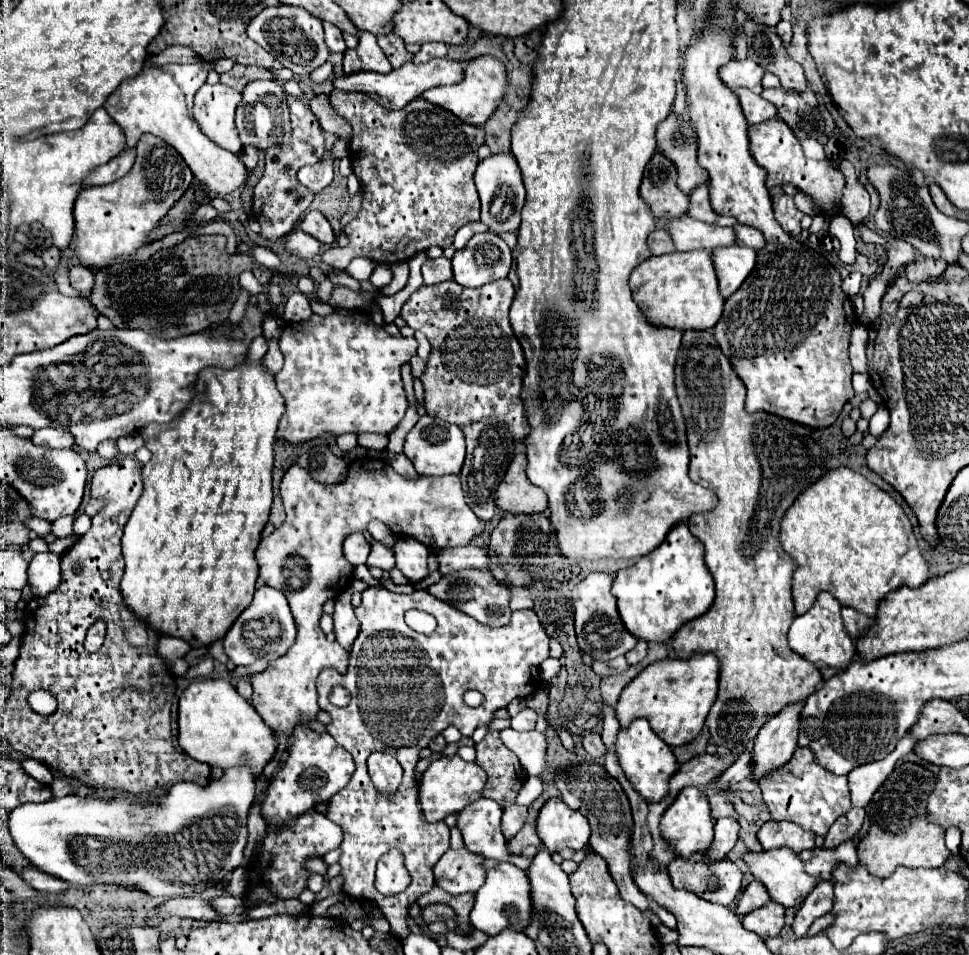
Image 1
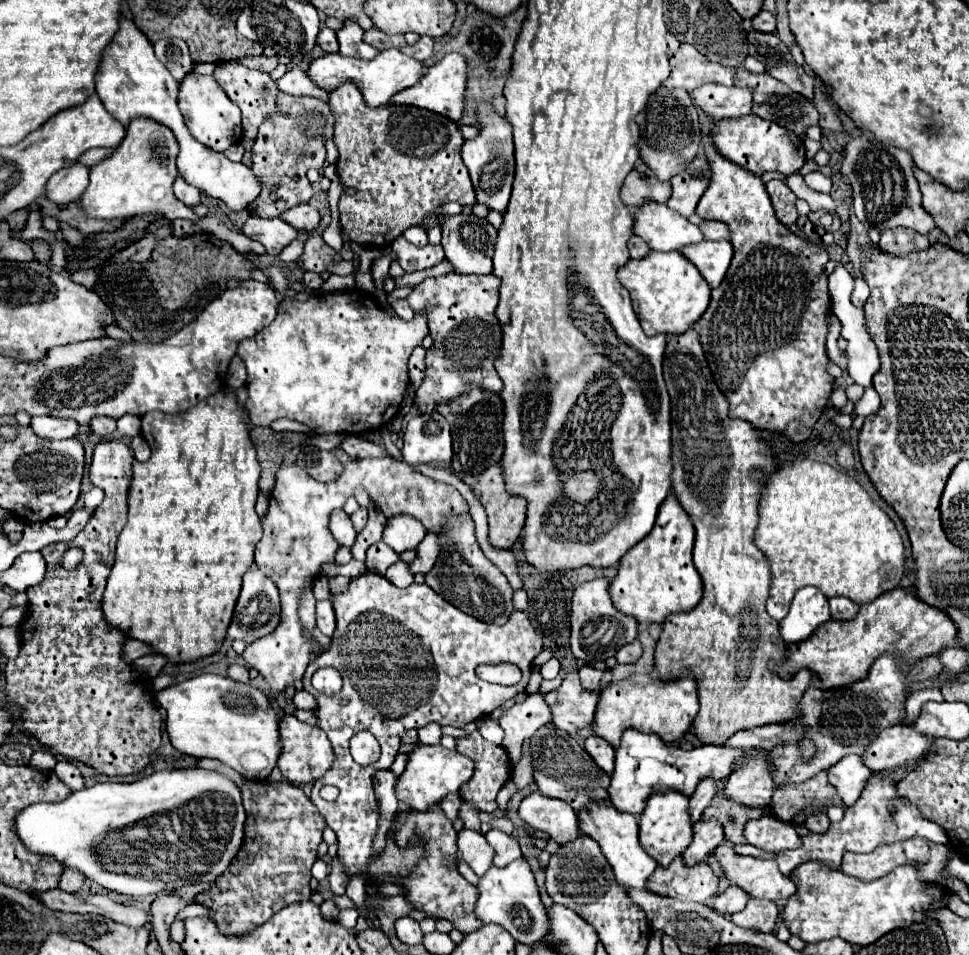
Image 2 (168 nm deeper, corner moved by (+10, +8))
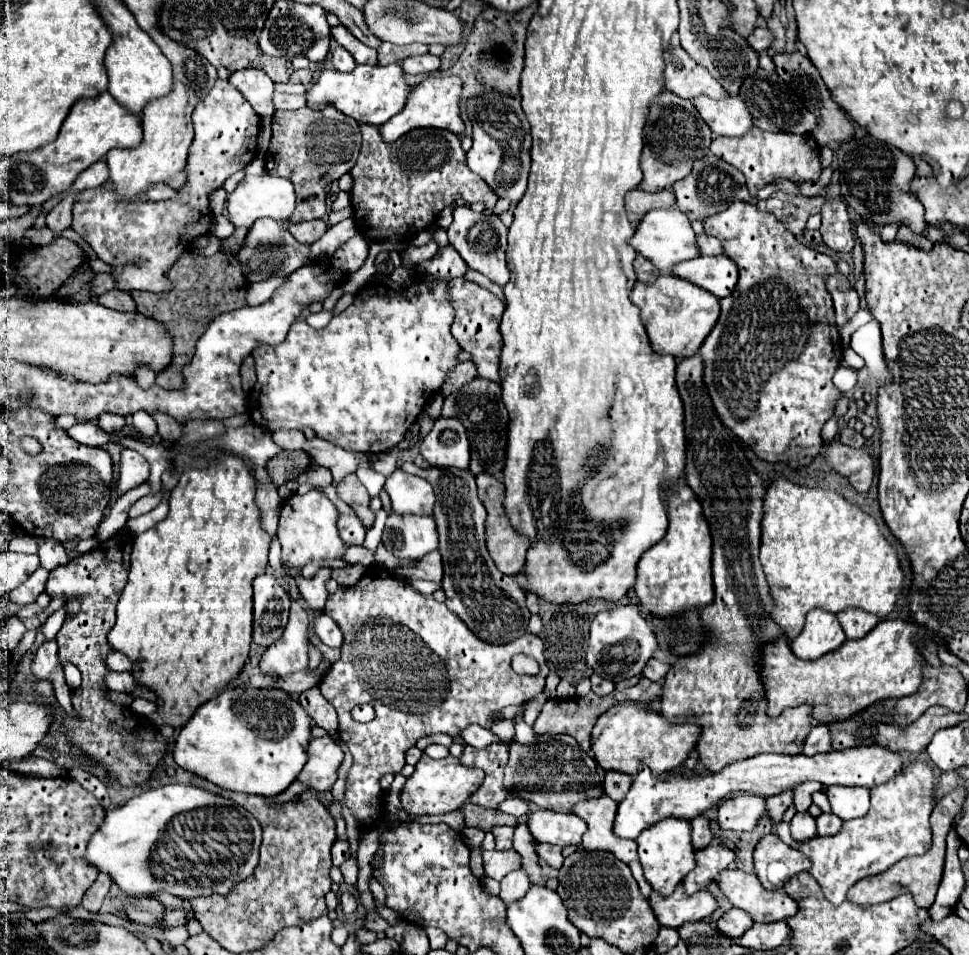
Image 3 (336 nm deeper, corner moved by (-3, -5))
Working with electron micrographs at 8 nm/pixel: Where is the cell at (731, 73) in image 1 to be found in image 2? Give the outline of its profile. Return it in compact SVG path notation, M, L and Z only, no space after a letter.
M681 44L677 50L669 50L667 56L671 62L671 74L663 82L665 88L683 88L687 92L693 92L707 82L723 86L733 84L735 68L725 68L721 64L705 60L705 56L701 56L689 44Z

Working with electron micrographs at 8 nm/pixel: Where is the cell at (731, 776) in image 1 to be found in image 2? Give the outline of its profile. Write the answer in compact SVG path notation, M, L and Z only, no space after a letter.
M711 778L701 780L701 784L697 786L695 794L689 800L689 818L691 818L691 822L697 822L701 818L703 810L709 806L709 802L715 794L717 794L717 782L711 780Z

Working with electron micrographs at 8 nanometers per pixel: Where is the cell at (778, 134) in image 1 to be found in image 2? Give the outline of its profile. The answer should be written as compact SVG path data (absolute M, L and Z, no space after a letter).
M755 114L717 120L717 124L713 124L711 140L721 156L757 176L763 176L765 172L781 172L789 176L795 174L795 168L801 168L805 164L803 140L795 132L789 132L787 128L781 128L769 120L761 120Z

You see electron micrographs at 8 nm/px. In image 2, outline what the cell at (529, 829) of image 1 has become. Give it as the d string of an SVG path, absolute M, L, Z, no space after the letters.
M489 830L485 834L485 838L489 840L489 844L495 848L495 858L493 858L493 866L497 868L505 868L505 864L511 864L513 860L521 858L521 850L519 844L513 836L501 832L501 830Z

